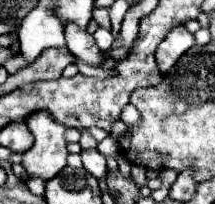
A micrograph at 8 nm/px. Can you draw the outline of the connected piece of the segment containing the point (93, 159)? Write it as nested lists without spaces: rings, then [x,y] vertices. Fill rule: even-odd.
[[[95,148],[93,150],[81,150],[81,158],[83,158],[83,168],[87,172],[91,172],[95,178],[101,178],[107,172],[105,158]]]

